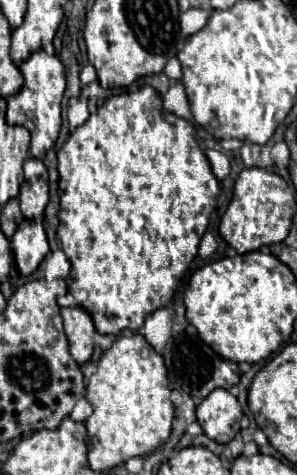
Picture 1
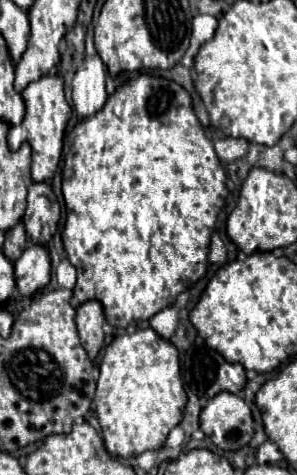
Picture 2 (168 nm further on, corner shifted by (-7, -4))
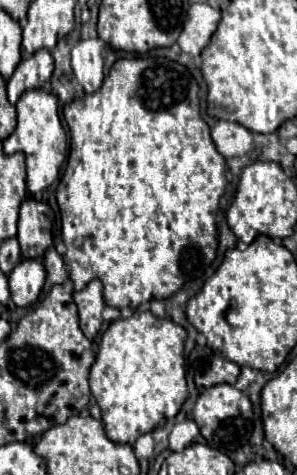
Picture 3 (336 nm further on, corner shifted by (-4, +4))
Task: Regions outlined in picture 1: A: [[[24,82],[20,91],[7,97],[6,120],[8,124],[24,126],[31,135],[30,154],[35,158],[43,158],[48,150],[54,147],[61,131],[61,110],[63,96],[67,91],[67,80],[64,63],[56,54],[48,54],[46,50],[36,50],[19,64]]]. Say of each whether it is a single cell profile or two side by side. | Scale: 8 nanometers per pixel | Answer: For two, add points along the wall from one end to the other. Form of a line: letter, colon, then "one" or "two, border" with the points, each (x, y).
A: one

